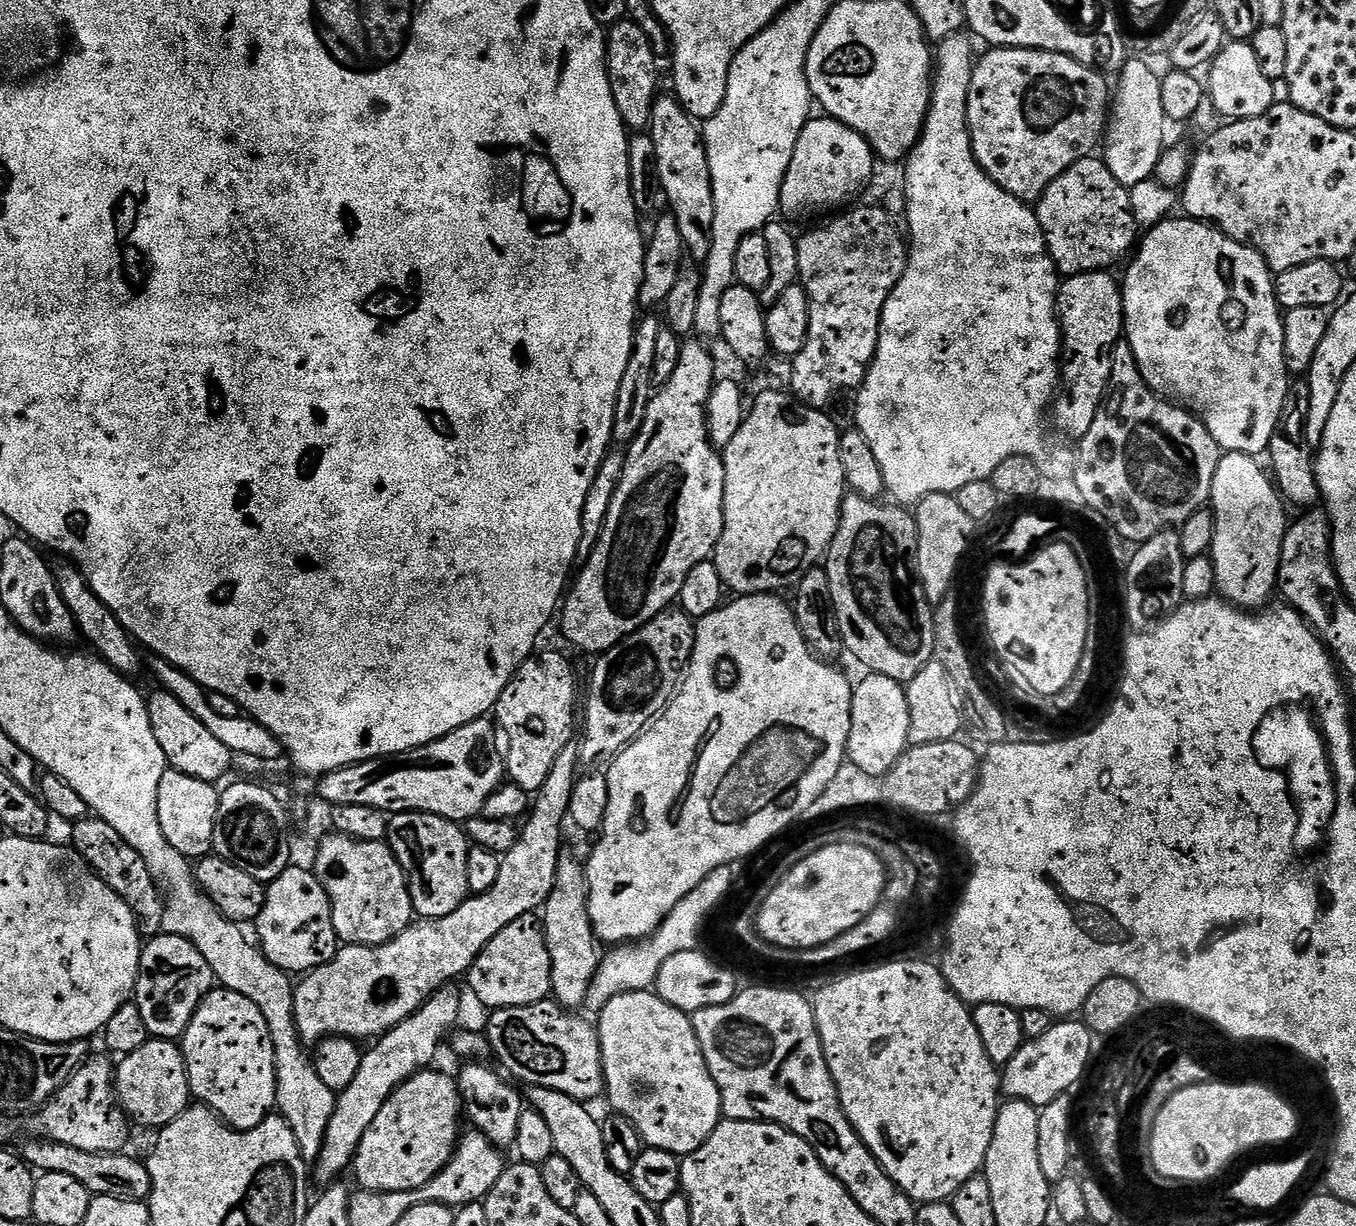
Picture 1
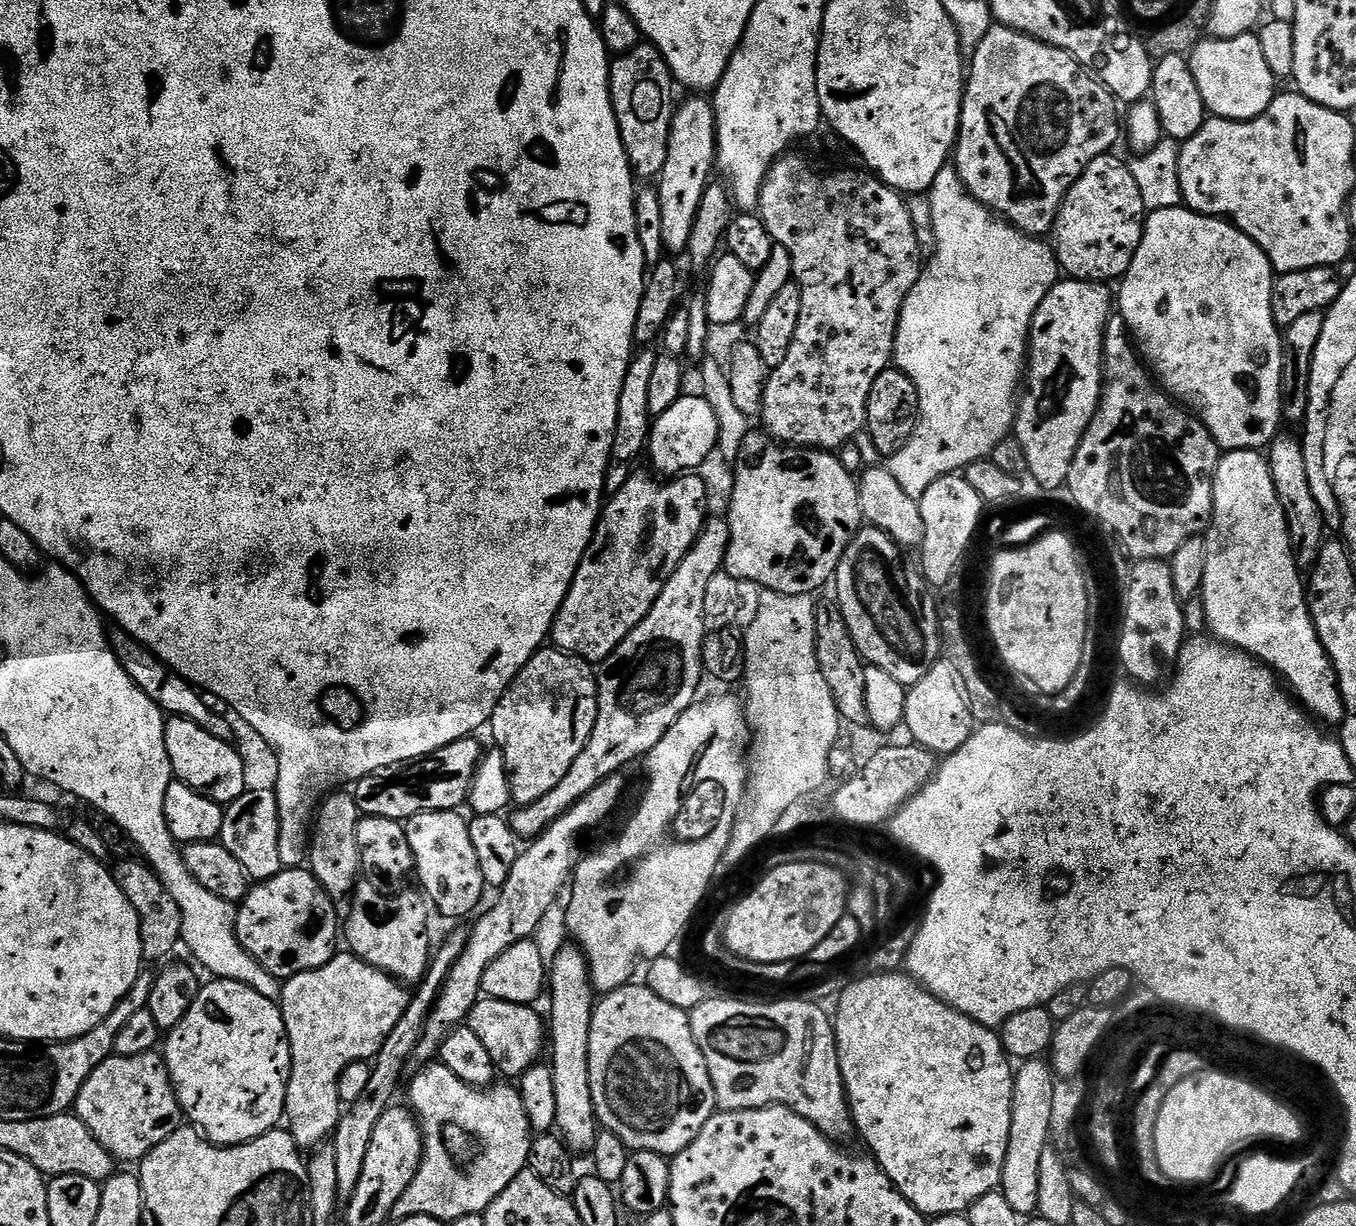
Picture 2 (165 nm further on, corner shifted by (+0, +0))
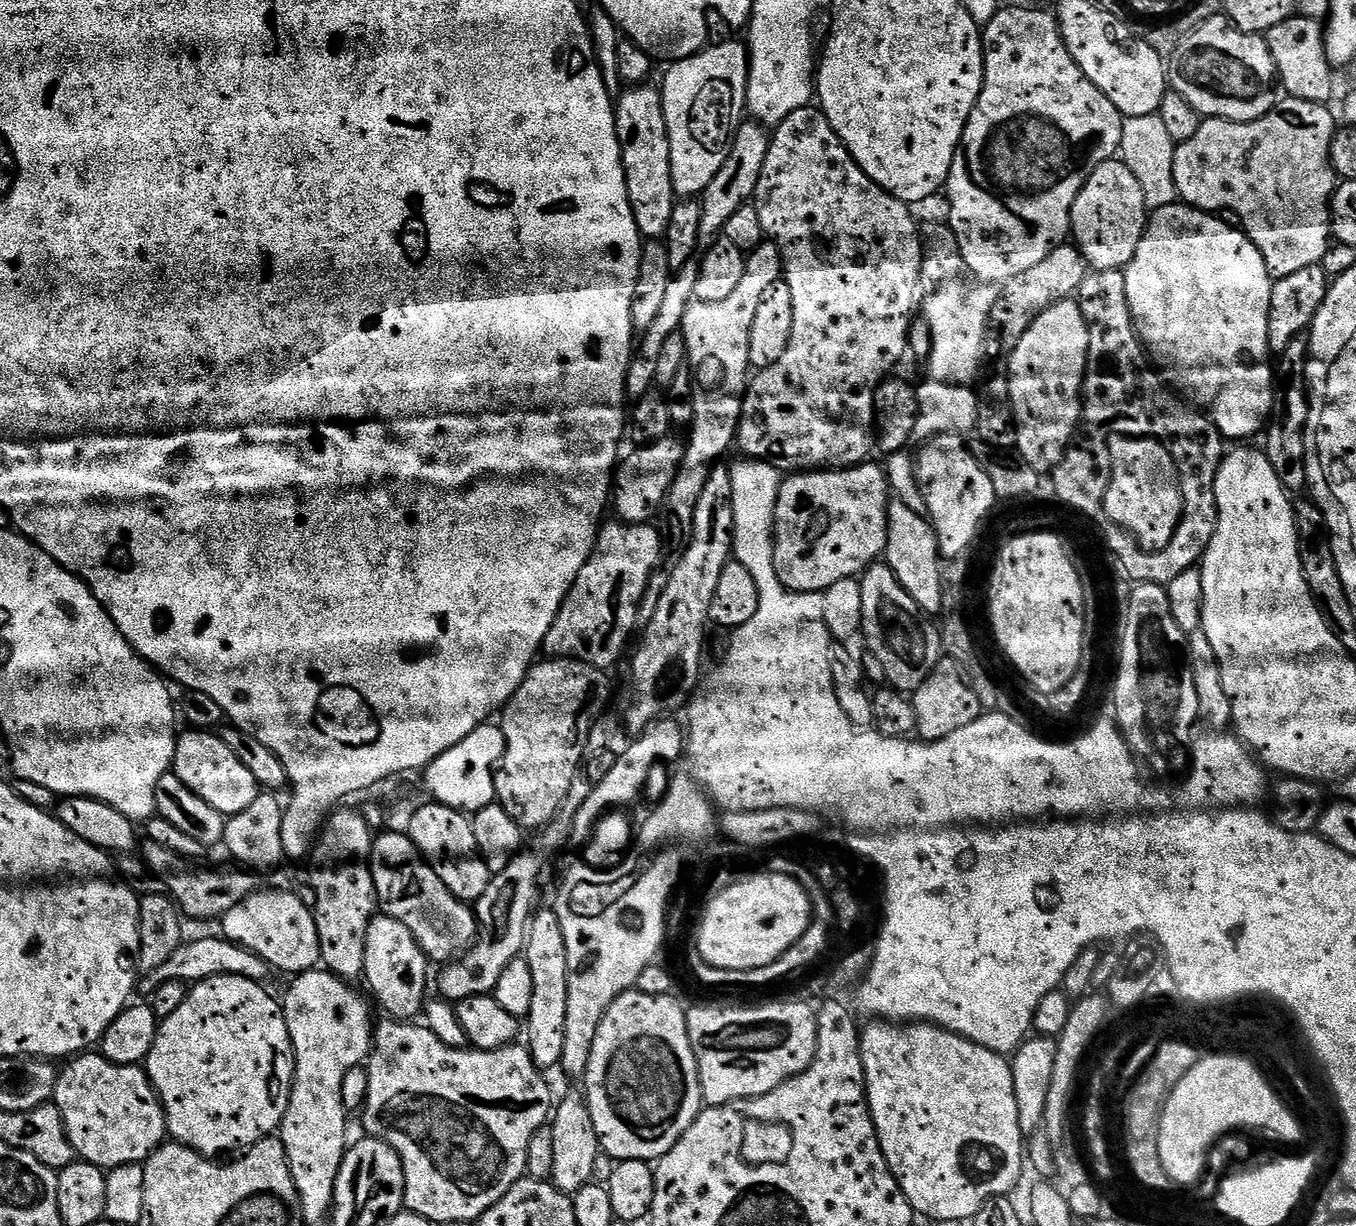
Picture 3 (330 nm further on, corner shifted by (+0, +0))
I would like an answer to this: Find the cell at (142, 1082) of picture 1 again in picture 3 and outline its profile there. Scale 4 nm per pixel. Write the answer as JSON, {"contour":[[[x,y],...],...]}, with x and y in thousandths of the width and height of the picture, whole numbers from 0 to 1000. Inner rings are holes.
{"contour":[[[59,860],[55,863],[51,864],[48,871],[44,872],[41,878],[41,892],[40,900],[41,905],[46,909],[46,915],[49,918],[49,925],[52,928],[52,935],[55,935],[57,944],[63,949],[69,949],[77,954],[80,953],[86,953],[91,949],[105,949],[119,933],[122,930],[122,918],[121,915],[121,903],[118,901],[118,895],[115,893],[114,889],[112,888],[112,883],[109,878],[108,874],[102,868],[85,868],[81,866],[78,862],[73,860]]]}

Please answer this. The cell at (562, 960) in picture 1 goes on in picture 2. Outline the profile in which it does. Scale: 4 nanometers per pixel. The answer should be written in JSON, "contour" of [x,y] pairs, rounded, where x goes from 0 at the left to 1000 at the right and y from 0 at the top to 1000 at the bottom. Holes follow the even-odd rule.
{"contour":[[[419,768],[415,771],[410,781],[406,784],[406,792],[403,796],[403,803],[406,807],[406,812],[407,809],[407,832],[403,833],[403,838],[406,843],[406,867],[407,869],[407,878],[409,879],[409,893],[410,893],[410,898],[412,901],[412,912],[410,913],[409,923],[412,924],[414,930],[416,931],[416,934],[419,936],[420,940],[423,941],[427,941],[427,940],[436,940],[439,935],[440,927],[441,926],[441,914],[440,913],[440,906],[438,905],[438,896],[435,892],[435,837],[437,836],[437,826],[438,825],[438,807],[437,805],[437,800],[434,795],[434,783],[428,776],[427,772],[424,769]]]}

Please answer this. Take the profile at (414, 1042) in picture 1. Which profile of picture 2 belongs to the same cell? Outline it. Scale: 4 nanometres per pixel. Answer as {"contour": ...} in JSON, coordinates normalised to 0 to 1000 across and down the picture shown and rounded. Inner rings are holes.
{"contour":[[[454,631],[444,637],[435,648],[431,648],[417,666],[412,667],[401,679],[395,683],[384,694],[382,703],[379,703],[379,710],[376,710],[376,716],[373,716],[373,719],[367,725],[367,731],[369,732],[367,732],[366,738],[352,752],[351,761],[350,759],[347,761],[344,773],[340,778],[339,784],[334,788],[333,794],[330,795],[330,800],[327,802],[327,807],[324,808],[322,820],[319,822],[319,826],[316,828],[316,832],[313,835],[313,843],[310,846],[305,859],[308,865],[309,864],[313,865],[310,866],[318,865],[324,859],[324,852],[330,846],[330,843],[340,838],[344,833],[347,824],[350,821],[352,816],[355,815],[355,798],[358,794],[361,785],[364,785],[364,781],[367,781],[367,778],[370,778],[376,772],[379,772],[379,768],[385,768],[395,764],[398,755],[402,753],[401,746],[409,739],[413,727],[415,724],[417,727],[420,715],[423,714],[426,701],[426,698],[424,699],[424,682],[430,676],[432,677],[444,671],[451,664],[459,649],[462,639],[460,635],[459,631]]]}

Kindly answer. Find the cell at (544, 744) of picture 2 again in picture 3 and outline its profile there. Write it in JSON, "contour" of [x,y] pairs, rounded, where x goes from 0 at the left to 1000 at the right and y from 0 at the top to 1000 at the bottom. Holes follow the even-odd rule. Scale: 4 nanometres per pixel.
{"contour":[[[401,537],[399,539],[399,542],[395,540],[390,544],[386,555],[370,578],[372,619],[366,631],[366,653],[384,677],[397,677],[412,664],[412,657],[414,657],[414,651],[417,651],[420,638],[423,638],[423,631],[428,626],[437,591],[446,580],[445,573],[448,571],[448,555],[445,552],[448,551],[443,546],[418,537]]]}

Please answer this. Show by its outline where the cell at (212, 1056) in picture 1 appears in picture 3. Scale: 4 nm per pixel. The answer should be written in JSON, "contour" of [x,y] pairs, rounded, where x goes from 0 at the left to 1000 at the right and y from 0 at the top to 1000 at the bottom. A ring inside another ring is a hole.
{"contour":[[[159,796],[154,799],[148,799],[147,802],[139,805],[139,813],[134,817],[134,821],[131,821],[131,824],[128,824],[128,827],[117,833],[114,853],[108,865],[108,874],[112,883],[112,888],[118,895],[118,901],[121,903],[123,926],[129,932],[136,933],[149,943],[159,945],[162,944],[162,940],[171,940],[173,936],[182,938],[190,931],[200,927],[209,914],[211,902],[214,899],[215,892],[215,883],[218,878],[218,864],[214,850],[214,840],[211,840],[211,830],[207,816],[204,813],[203,816],[195,805],[194,802],[182,799],[178,796]]]}

